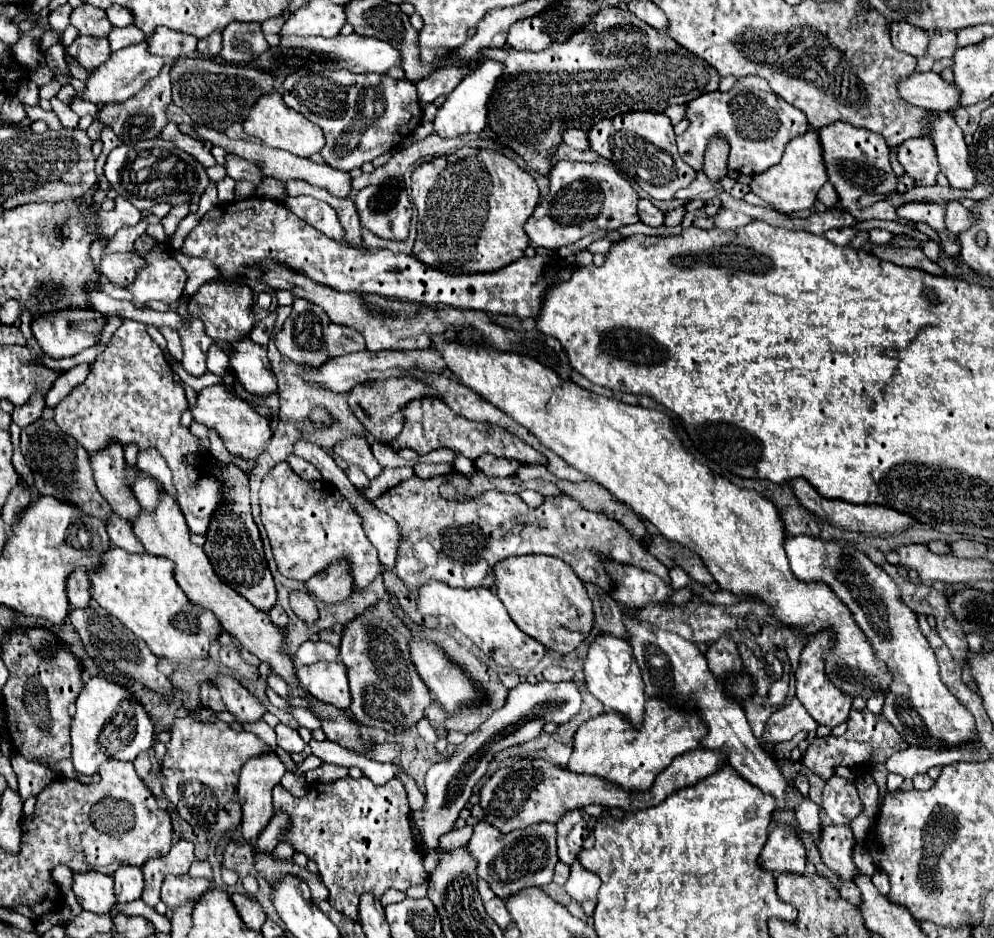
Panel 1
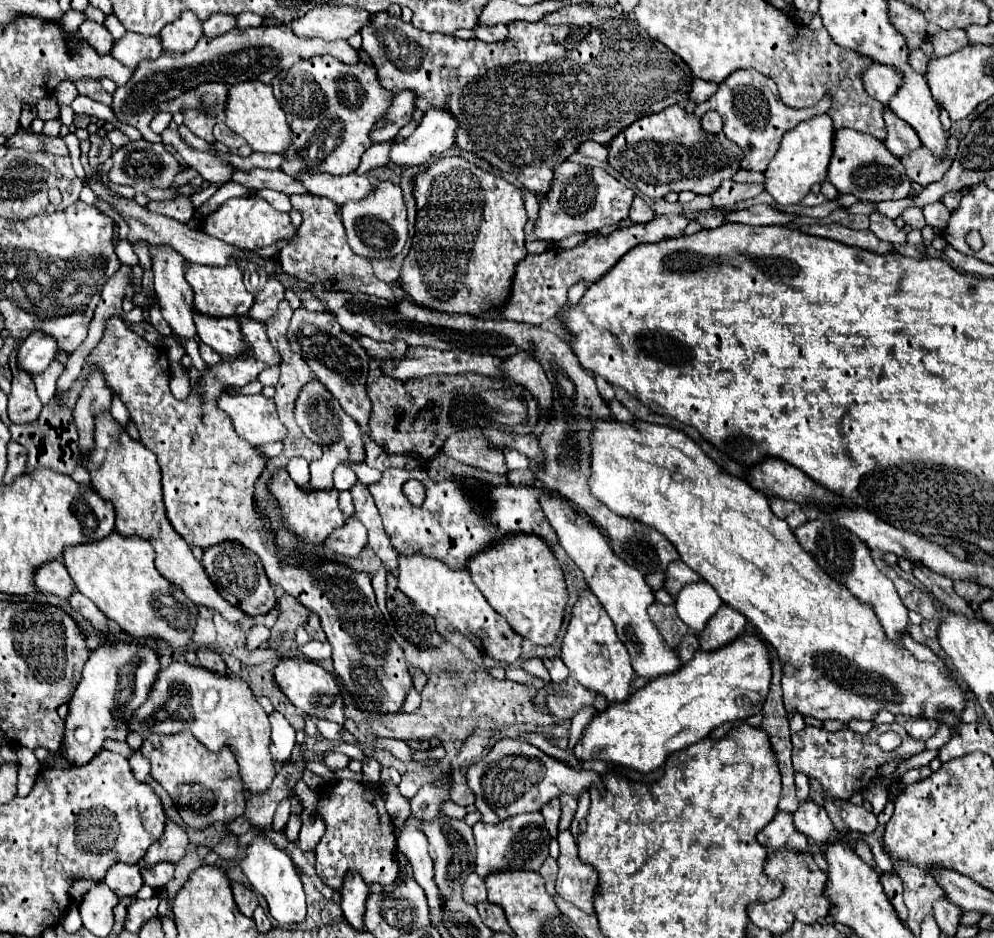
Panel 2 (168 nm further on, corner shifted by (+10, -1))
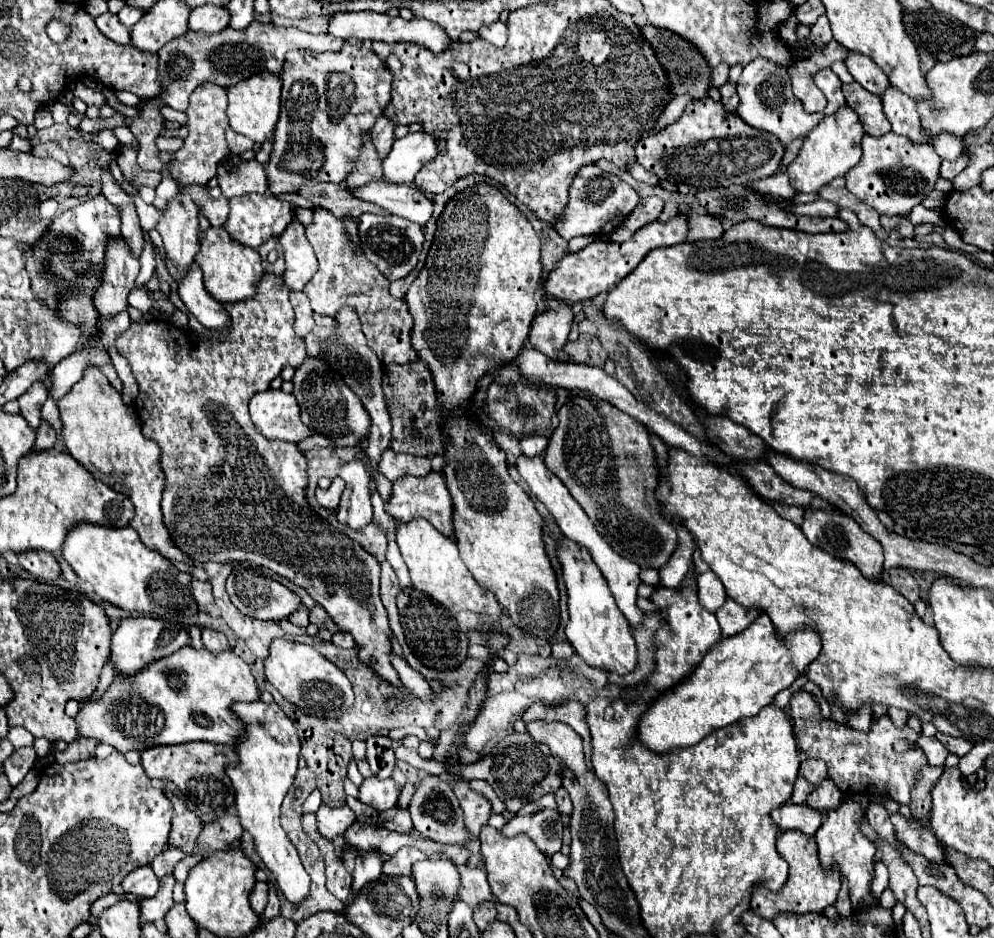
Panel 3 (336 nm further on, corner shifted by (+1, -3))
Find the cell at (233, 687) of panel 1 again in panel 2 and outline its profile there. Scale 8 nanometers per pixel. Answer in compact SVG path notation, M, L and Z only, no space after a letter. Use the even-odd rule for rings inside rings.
M204 649L204 651L196 651L198 655L198 665L212 671L212 673L220 673L220 675L228 675L228 669L224 665L224 661L220 659L218 653L210 651L210 649Z

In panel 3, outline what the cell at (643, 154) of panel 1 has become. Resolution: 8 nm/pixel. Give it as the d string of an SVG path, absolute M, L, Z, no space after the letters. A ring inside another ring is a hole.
M711 97L691 101L673 125L641 139L635 151L637 161L661 181L685 183L691 189L695 189L695 185L697 189L731 187L735 183L749 185L775 175L785 155L785 147L781 147L777 137L745 125L741 117L725 111L723 103Z

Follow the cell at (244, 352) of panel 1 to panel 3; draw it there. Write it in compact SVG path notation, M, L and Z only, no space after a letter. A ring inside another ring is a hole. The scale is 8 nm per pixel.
M193 261L193 265L189 265L189 273L185 273L177 291L179 291L181 301L189 309L189 313L193 313L203 327L213 329L213 331L231 329L229 315L223 309L223 305L219 301L213 301L213 297L209 297L209 293L205 293L203 273L195 261Z

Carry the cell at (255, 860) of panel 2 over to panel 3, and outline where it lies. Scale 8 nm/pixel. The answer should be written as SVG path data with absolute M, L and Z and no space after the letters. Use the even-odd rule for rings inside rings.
M253 701L249 705L249 715L247 703L235 703L231 705L231 711L235 711L239 715L239 721L243 721L245 725L245 731L243 735L239 735L239 741L235 745L239 761L237 765L229 765L227 769L227 775L235 789L235 811L239 823L255 837L257 853L261 855L261 861L265 863L269 873L275 877L277 889L283 891L291 903L299 905L309 895L309 875L301 865L295 845L289 841L287 833L279 825L279 809L283 797L295 781L301 751L295 723L281 711L275 701Z

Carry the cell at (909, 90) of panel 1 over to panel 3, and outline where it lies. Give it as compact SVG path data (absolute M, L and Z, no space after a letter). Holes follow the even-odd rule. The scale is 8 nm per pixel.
M849 51L845 65L847 65L847 71L853 75L853 79L861 83L869 93L881 95L889 87L889 79L871 57L865 57L863 53L857 53L857 51Z

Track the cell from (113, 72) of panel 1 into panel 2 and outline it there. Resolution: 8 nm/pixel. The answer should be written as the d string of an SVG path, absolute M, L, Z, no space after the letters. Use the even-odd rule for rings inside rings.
M126 33L120 41L114 43L112 55L116 61L124 63L128 69L136 69L144 59L158 59L162 55L160 37L140 35L140 33Z

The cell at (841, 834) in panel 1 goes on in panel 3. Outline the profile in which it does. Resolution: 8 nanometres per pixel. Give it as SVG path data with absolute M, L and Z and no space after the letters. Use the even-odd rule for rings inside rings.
M825 779L821 781L817 787L813 787L811 795L807 797L807 805L819 811L827 811L827 809L837 809L843 803L845 795L837 789L837 785L833 783L833 779Z

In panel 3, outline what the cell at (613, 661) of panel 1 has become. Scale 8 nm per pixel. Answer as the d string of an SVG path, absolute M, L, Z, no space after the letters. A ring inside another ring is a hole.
M563 535L557 541L555 555L559 559L561 577L567 585L567 595L569 595L567 601L569 623L565 627L569 643L593 667L613 671L619 675L631 673L637 663L637 647L635 647L633 633L625 617L621 617L621 611L617 609L613 595L609 593L607 581L599 573L593 559L589 557L589 551L581 545L575 545L575 541L569 541L569 537Z

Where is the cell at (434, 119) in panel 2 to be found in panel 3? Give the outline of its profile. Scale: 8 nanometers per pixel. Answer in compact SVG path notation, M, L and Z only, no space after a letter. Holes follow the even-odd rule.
M407 133L403 139L397 139L383 159L383 181L389 185L411 185L417 171L437 155L437 143L431 135Z

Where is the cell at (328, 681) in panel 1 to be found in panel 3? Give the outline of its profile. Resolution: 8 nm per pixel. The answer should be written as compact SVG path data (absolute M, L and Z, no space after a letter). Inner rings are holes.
M273 639L269 645L269 655L263 661L265 675L269 683L295 707L307 715L317 715L321 719L337 719L353 705L353 689L345 673L325 659L315 647L297 643L293 639Z

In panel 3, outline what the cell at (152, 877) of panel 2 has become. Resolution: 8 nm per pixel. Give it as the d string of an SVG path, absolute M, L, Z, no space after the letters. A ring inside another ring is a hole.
M163 849L153 861L151 861L151 867L155 871L155 875L161 879L165 875L169 875L173 871L173 867L183 859L183 851L181 849Z

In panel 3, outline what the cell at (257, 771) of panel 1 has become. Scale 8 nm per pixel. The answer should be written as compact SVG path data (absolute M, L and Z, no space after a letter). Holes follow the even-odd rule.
M189 645L181 647L181 651L163 657L161 661L149 663L137 677L129 677L129 681L121 681L115 675L113 683L105 691L105 697L99 701L87 701L79 715L75 717L79 725L81 737L93 737L101 743L111 745L119 753L127 751L145 751L155 745L177 745L191 741L213 741L217 745L235 745L237 735L243 731L243 723L227 709L235 701L257 701L259 689L251 675L249 665L237 657L233 651L225 653L209 653L207 649L193 649Z

